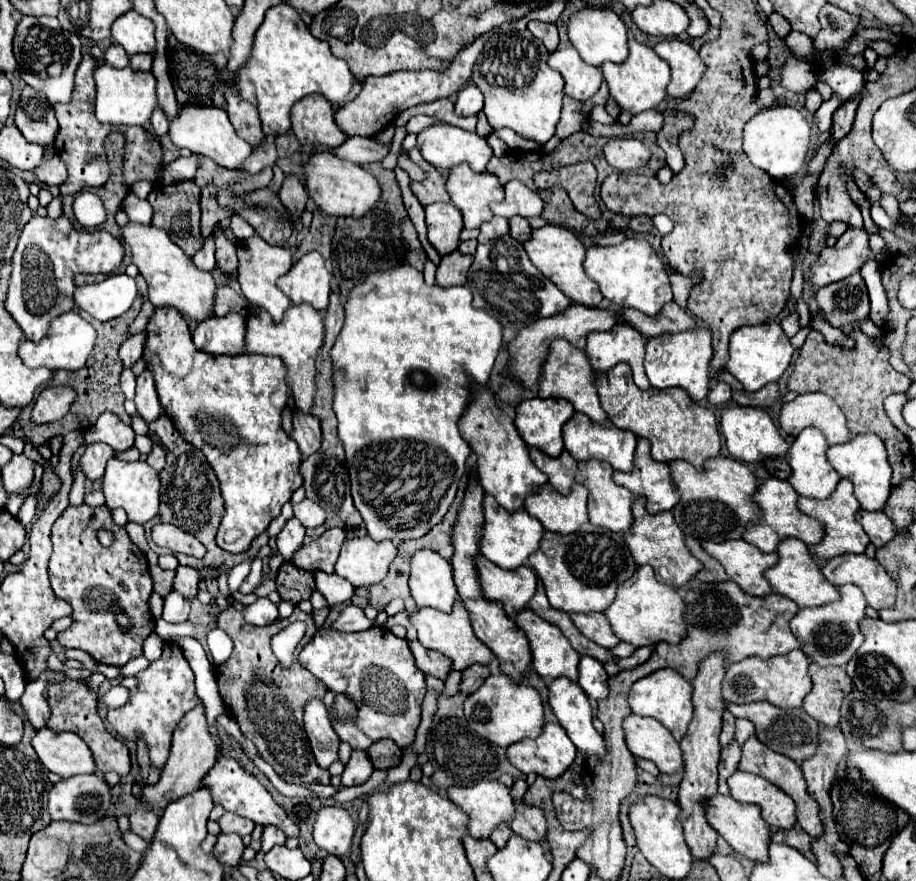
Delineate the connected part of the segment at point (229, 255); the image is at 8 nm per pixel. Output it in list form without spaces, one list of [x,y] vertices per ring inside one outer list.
[[[218,232],[216,236],[216,266],[222,272],[234,272],[238,266],[236,246],[222,232]]]

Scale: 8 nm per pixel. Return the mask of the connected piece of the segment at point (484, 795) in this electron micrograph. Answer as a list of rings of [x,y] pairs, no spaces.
[[[478,782],[472,788],[448,788],[446,796],[468,814],[468,834],[488,838],[500,822],[510,822],[514,800],[500,782]]]

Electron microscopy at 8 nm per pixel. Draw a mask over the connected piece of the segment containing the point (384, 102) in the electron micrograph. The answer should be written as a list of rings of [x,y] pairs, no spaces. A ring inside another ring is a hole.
[[[490,32],[490,34],[484,34],[484,36],[480,36],[474,44],[470,44],[470,46],[466,46],[466,48],[462,48],[462,52],[454,58],[454,62],[450,64],[450,68],[448,70],[444,70],[444,72],[436,72],[436,70],[420,70],[420,72],[394,72],[394,74],[388,74],[388,76],[370,76],[368,80],[364,80],[362,82],[362,90],[360,90],[360,94],[352,100],[352,102],[348,102],[346,106],[342,106],[336,114],[334,114],[334,118],[336,118],[336,124],[348,134],[348,136],[376,136],[386,124],[390,124],[402,110],[406,110],[406,108],[412,108],[412,106],[416,106],[416,104],[424,104],[424,102],[434,102],[434,100],[440,100],[440,98],[448,98],[448,96],[452,96],[452,94],[456,94],[468,80],[470,80],[470,74],[472,74],[472,66],[474,66],[474,62],[476,62],[476,58],[478,58],[478,54],[482,52],[482,42],[488,38],[488,36],[492,36],[494,32]]]

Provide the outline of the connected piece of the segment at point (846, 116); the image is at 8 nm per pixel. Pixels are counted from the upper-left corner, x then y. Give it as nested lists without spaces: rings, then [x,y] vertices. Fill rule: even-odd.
[[[858,98],[842,104],[842,106],[834,112],[832,132],[830,132],[830,140],[832,140],[832,142],[842,140],[842,138],[850,132],[852,122],[854,122],[854,114],[856,114],[856,106],[858,106]]]

